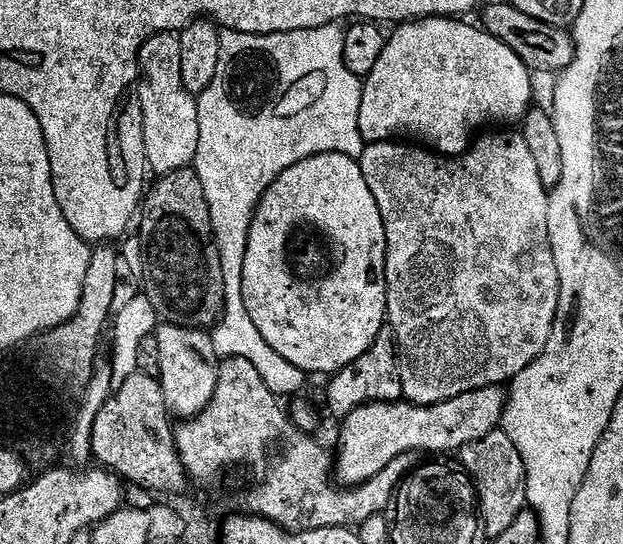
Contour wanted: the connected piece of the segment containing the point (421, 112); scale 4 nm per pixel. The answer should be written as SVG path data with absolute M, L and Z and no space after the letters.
M434 17L432 19L415 19L410 22L400 24L400 26L398 26L396 30L394 30L397 32L395 32L394 35L390 34L388 38L386 38L385 48L383 49L383 53L379 53L379 62L375 65L375 69L371 69L371 73L369 75L364 76L363 86L361 89L361 104L359 105L359 133L361 134L362 137L365 138L366 144L387 143L387 142L396 140L398 137L408 137L410 140L416 141L418 144L424 145L426 148L428 148L428 150L436 154L456 157L458 155L465 154L465 152L469 150L471 146L471 140L482 129L488 128L490 125L517 125L517 124L520 124L522 120L524 120L526 113L531 110L532 103L529 103L529 102L531 102L533 99L534 76L531 74L529 67L519 57L515 57L515 53L511 53L511 49L507 45L503 45L503 41L499 41L495 37L491 37L480 26L474 25L474 27L472 27L471 24L465 23L465 22L469 22L469 21L462 21L460 18L457 18L457 17Z

